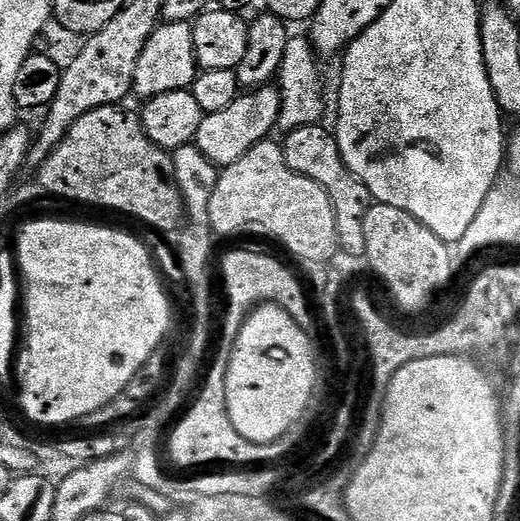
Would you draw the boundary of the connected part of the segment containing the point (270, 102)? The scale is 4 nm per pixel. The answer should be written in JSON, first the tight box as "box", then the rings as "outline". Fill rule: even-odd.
{"box":[193,86,282,169],"outline":[[[263,86],[253,90],[243,91],[228,106],[219,112],[207,112],[200,122],[200,130],[194,135],[193,143],[219,169],[232,166],[248,154],[256,145],[271,135],[270,131],[278,128],[278,115],[282,105],[282,93],[277,87]]]}

